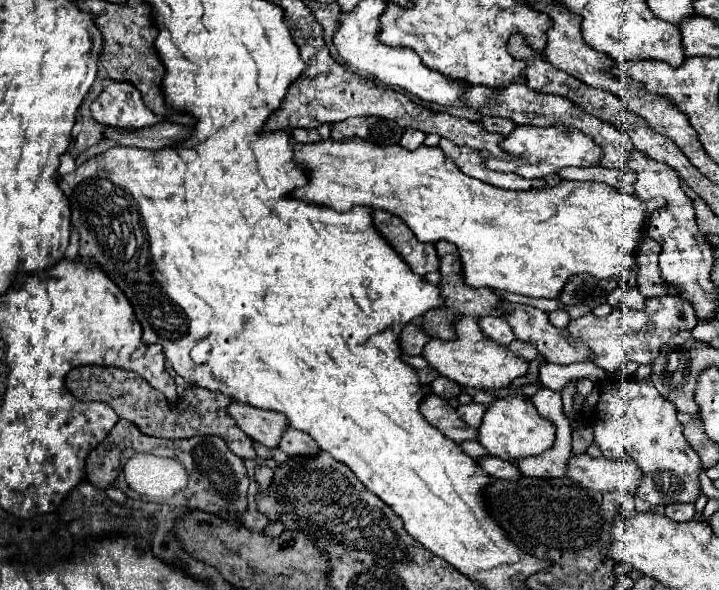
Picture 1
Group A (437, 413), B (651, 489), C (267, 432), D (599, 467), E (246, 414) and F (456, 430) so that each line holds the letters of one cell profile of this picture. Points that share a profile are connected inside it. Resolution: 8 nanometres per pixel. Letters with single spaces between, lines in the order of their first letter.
A F
B
C E
D

